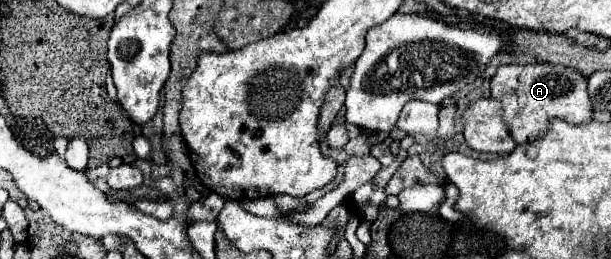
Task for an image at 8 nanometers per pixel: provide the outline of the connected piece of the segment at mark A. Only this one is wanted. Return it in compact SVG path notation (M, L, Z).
M502 65L490 81L490 93L502 105L502 117L516 143L532 141L546 133L548 119L558 117L580 125L592 119L592 105L586 91L586 77L562 65Z

